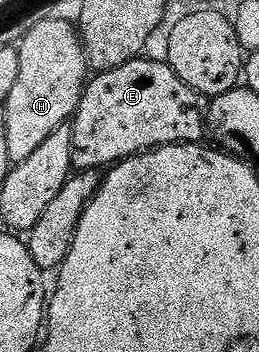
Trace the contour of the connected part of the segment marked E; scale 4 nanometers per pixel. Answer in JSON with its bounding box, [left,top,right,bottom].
[72,59,208,170]

